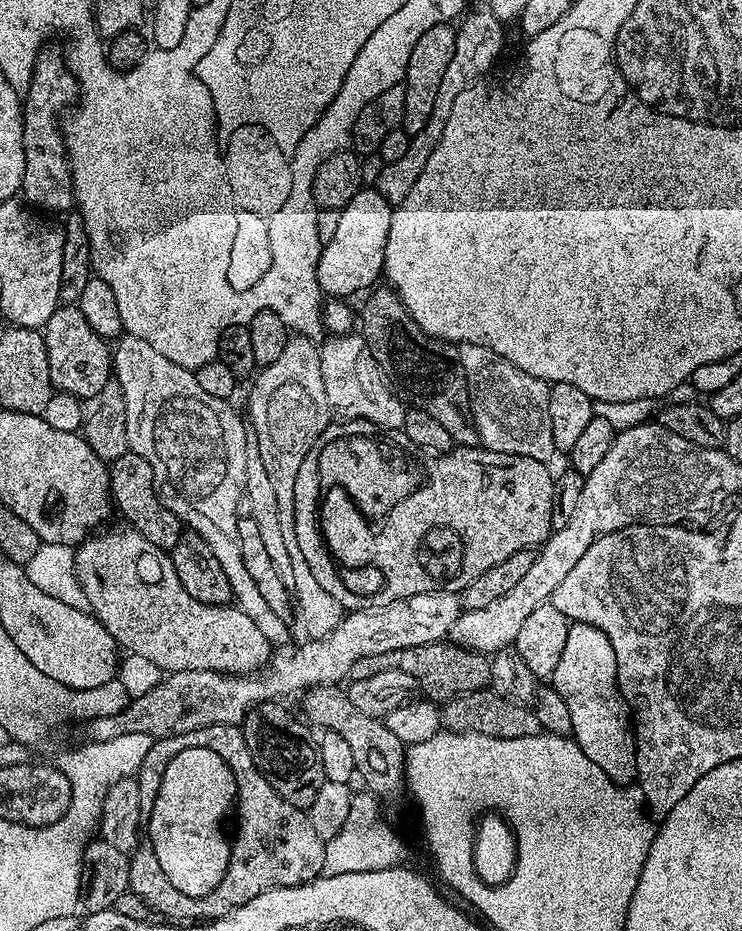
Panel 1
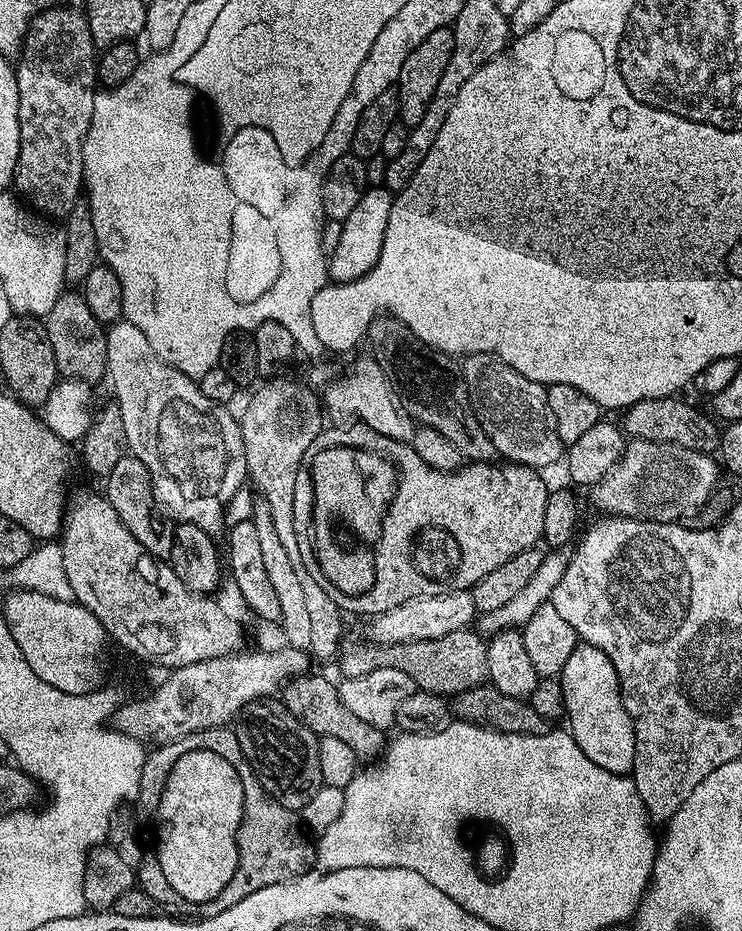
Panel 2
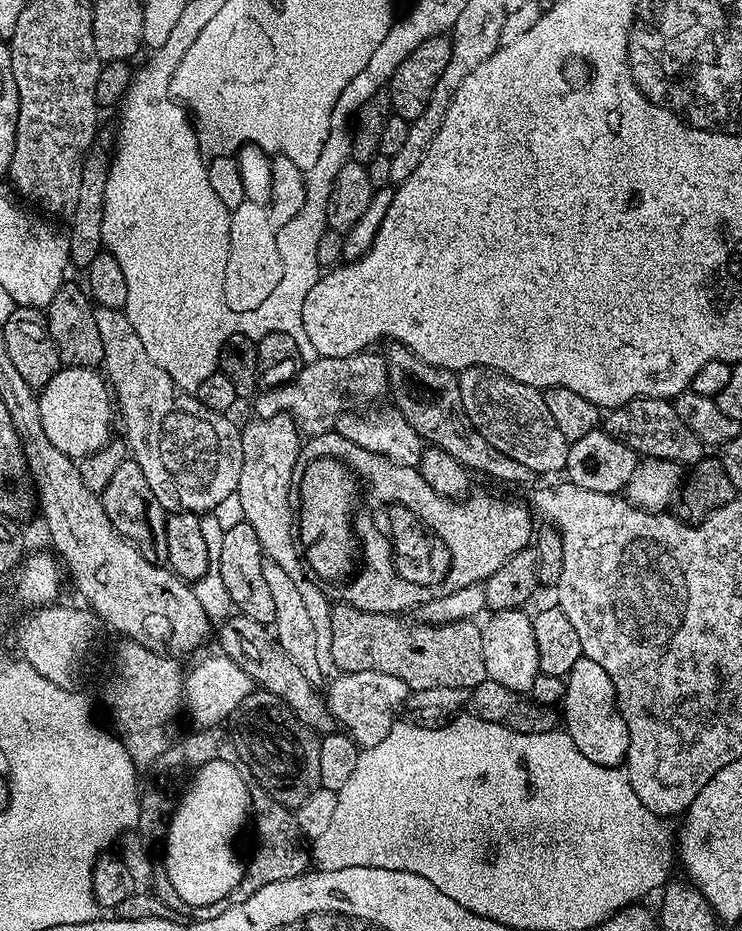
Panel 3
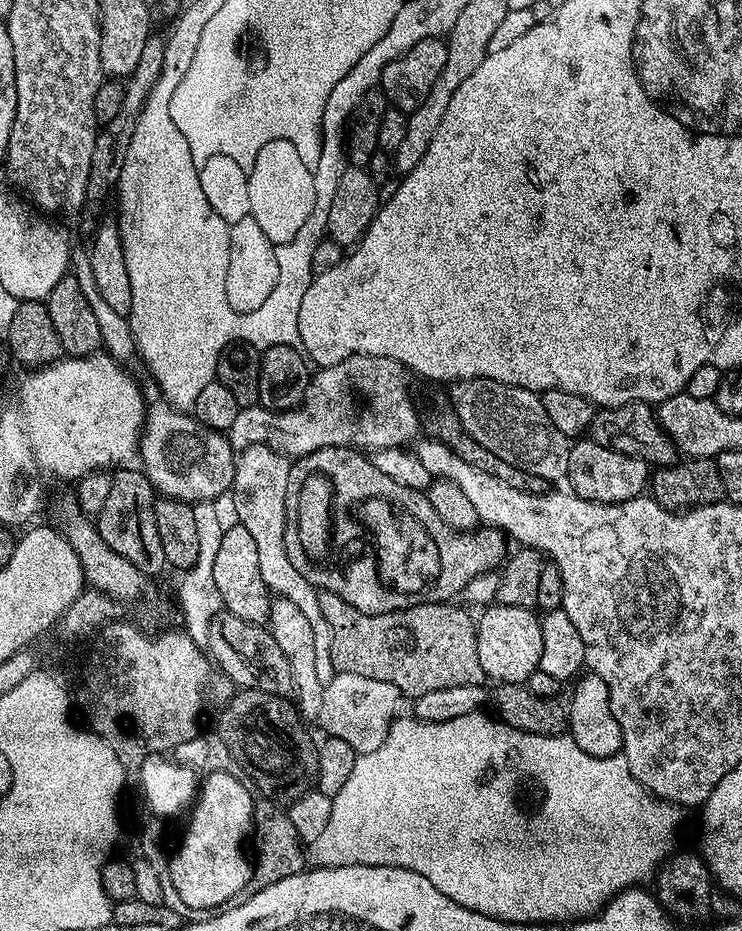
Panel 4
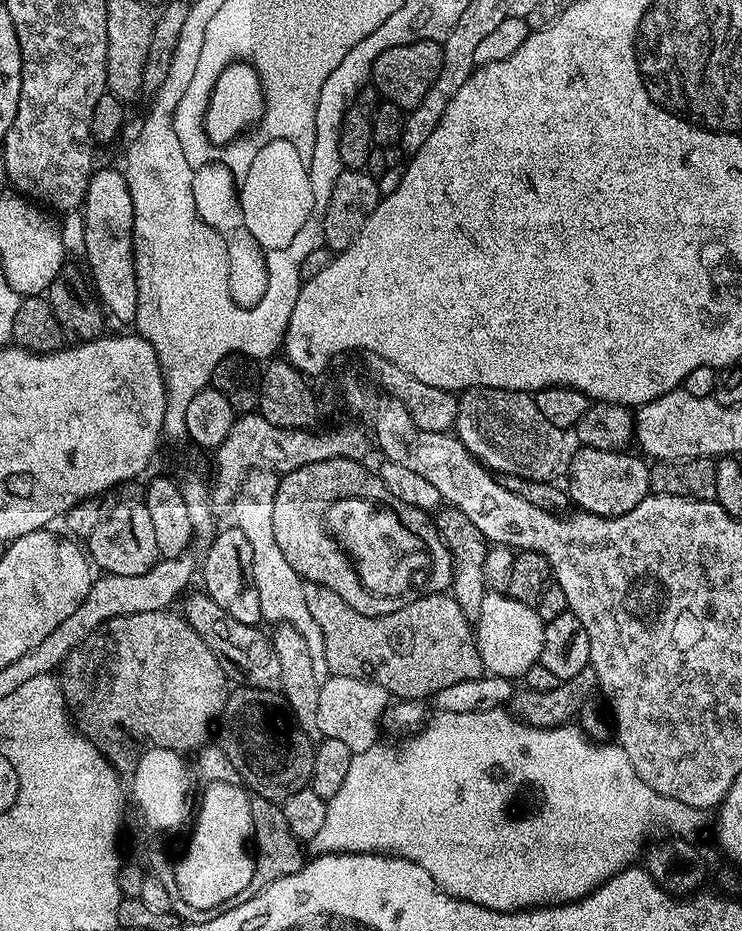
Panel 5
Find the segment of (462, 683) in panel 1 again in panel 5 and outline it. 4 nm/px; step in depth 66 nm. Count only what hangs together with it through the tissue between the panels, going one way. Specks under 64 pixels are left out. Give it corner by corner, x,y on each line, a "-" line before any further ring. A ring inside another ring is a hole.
305,583
304,593
310,618
314,618
314,622
318,622
318,630
322,630
326,666
333,676
369,680
382,686
393,697
424,702
427,696
428,699
434,698
438,690
446,686
470,682
470,678
485,675
484,663
476,645
474,624
466,618
451,594
435,592
402,606
402,610
394,610
388,616
367,616
342,602
334,590
321,584

